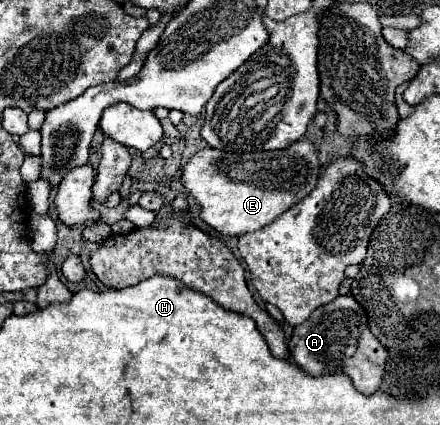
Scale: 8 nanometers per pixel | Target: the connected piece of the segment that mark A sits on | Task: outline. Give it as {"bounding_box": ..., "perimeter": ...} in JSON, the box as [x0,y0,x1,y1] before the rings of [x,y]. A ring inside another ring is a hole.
{"bounding_box":[289,296,387,394],"perimeter":[[[339,296],[333,302],[319,306],[311,318],[295,326],[293,336],[289,338],[289,352],[293,362],[299,364],[307,374],[321,376],[343,372],[363,394],[373,394],[379,390],[387,360],[387,350],[371,334],[365,310],[353,296]]]}

